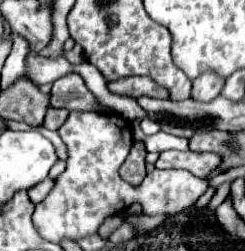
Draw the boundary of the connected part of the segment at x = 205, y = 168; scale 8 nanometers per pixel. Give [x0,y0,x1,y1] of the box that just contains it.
[156,150,222,180]

